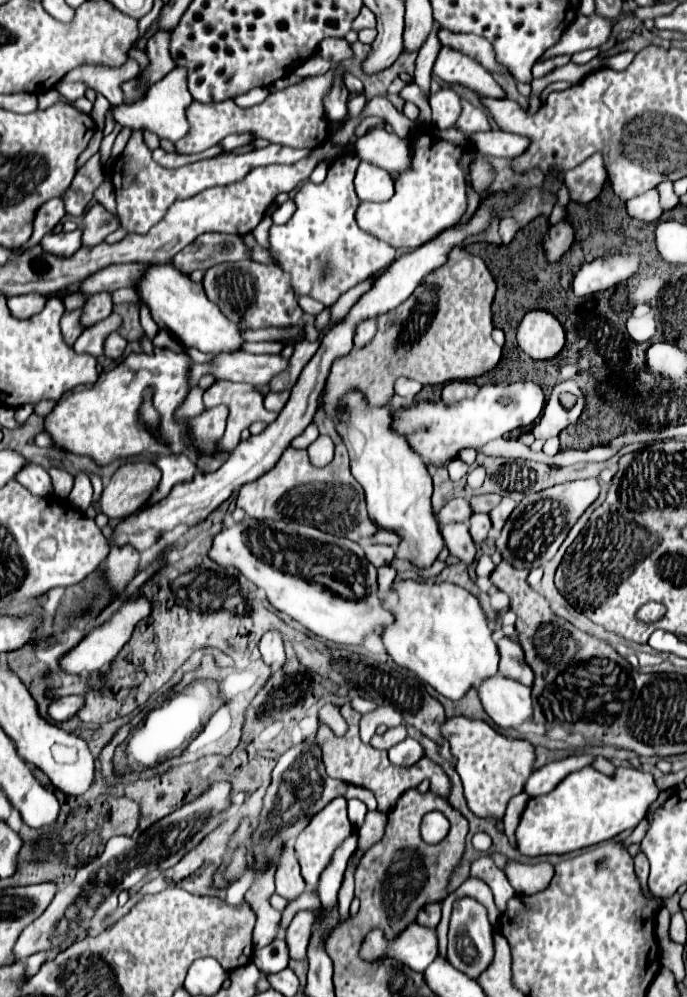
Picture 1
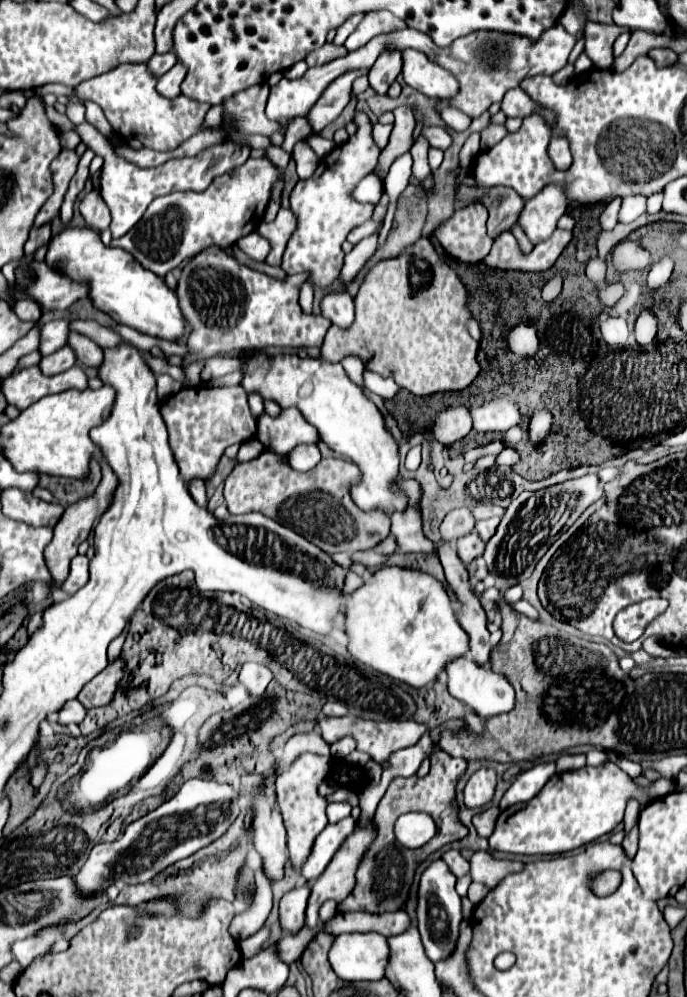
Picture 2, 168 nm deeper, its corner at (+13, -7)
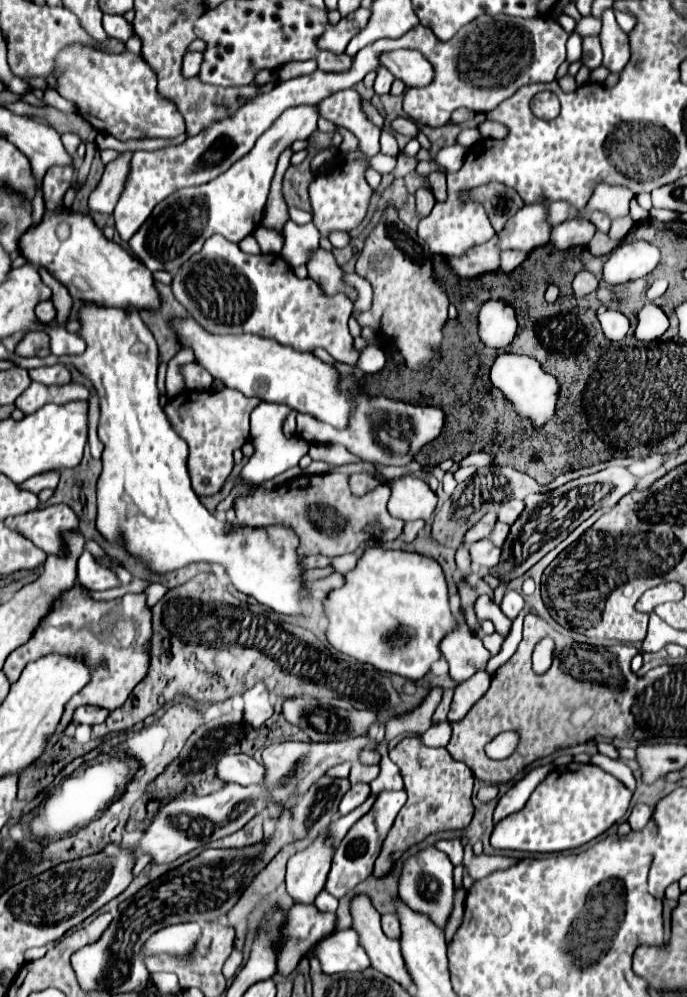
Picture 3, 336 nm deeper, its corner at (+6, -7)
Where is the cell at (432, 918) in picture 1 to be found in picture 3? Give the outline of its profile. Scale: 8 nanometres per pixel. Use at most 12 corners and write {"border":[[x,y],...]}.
{"border":[[394,913],[382,915],[388,937],[400,937],[400,921]]}

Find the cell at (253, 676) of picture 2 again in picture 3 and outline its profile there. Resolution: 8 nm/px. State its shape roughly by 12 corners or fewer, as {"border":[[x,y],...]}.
{"border":[[258,681],[244,693],[244,721],[260,727],[274,709]]}

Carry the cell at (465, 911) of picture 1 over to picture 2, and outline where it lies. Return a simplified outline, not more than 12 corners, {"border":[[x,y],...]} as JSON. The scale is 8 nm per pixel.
{"border":[[443,859],[421,873],[417,929],[435,963],[453,953],[461,897]]}

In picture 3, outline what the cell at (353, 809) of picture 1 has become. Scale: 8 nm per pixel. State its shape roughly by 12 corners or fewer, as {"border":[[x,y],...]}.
{"border":[[354,785],[340,801],[340,815],[348,815],[370,795],[368,785]]}

